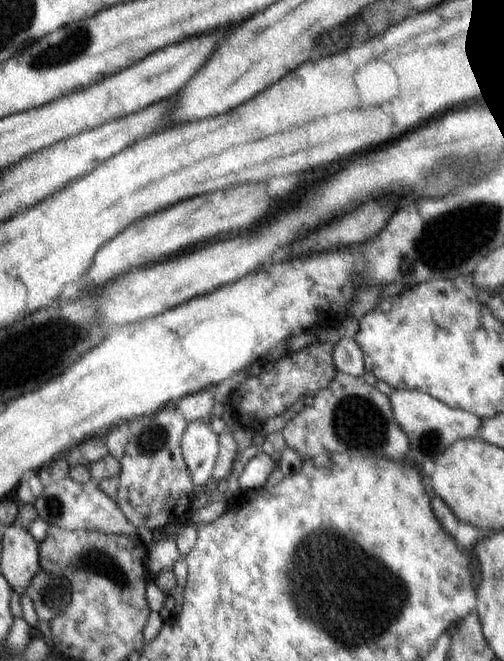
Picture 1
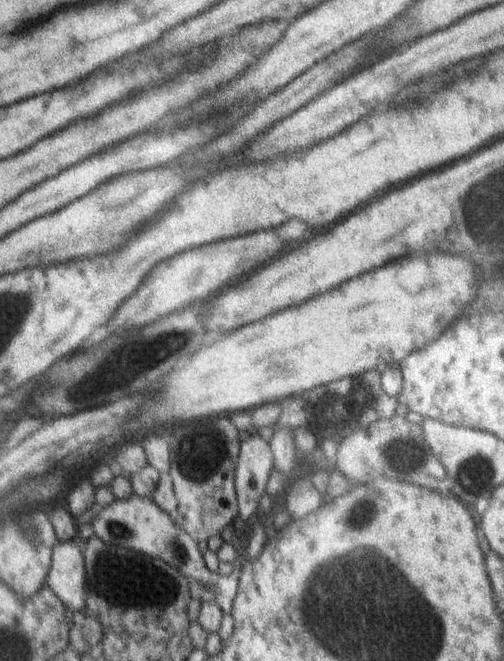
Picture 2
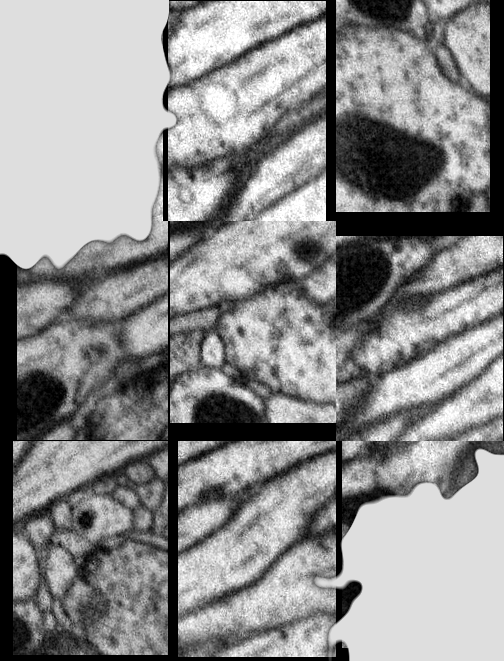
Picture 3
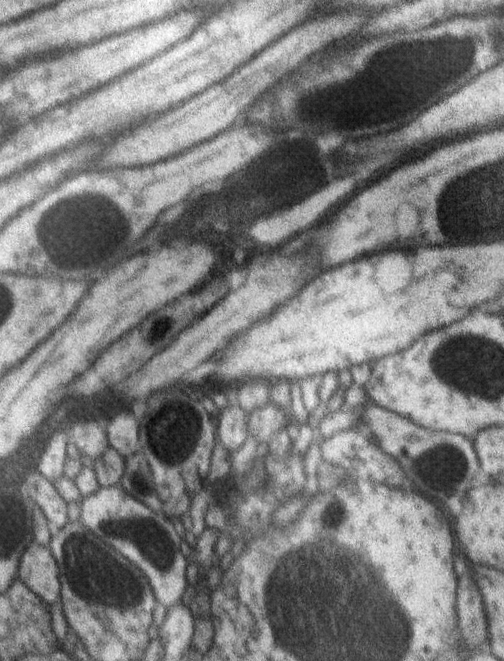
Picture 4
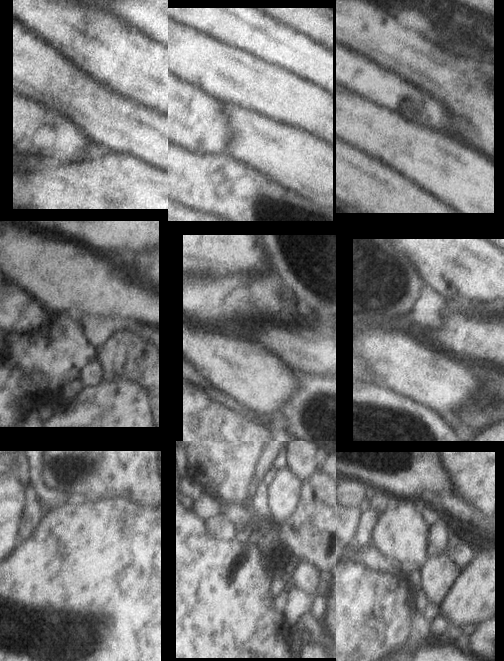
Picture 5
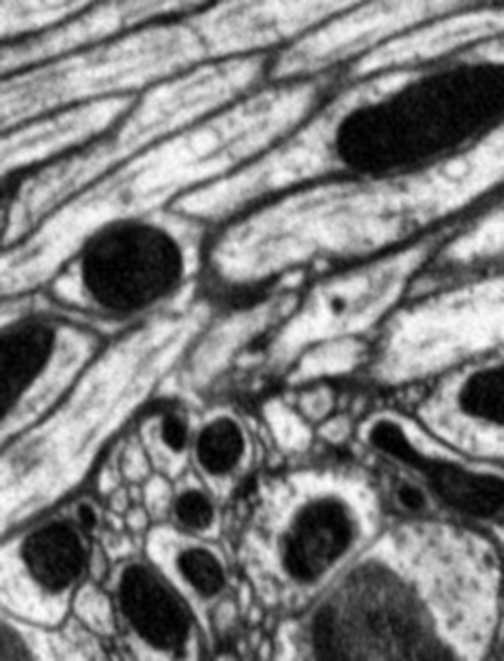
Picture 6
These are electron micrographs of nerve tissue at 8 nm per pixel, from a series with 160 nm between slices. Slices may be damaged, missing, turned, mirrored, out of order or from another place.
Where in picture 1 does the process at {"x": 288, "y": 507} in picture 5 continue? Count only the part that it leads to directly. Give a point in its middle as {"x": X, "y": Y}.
{"x": 200, "y": 446}

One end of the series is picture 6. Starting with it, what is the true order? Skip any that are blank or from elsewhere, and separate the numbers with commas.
6, 4, 2, 1, 3, 5

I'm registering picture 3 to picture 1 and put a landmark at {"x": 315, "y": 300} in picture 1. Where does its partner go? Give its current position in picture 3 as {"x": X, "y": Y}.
{"x": 175, "y": 303}

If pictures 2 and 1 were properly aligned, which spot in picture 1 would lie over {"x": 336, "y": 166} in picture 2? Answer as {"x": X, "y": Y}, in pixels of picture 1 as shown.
{"x": 276, "y": 140}

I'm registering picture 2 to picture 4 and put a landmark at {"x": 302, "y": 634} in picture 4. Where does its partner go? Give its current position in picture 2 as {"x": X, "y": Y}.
{"x": 328, "y": 638}

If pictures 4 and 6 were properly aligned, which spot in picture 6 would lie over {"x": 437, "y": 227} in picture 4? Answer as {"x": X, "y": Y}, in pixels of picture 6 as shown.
{"x": 485, "y": 258}

